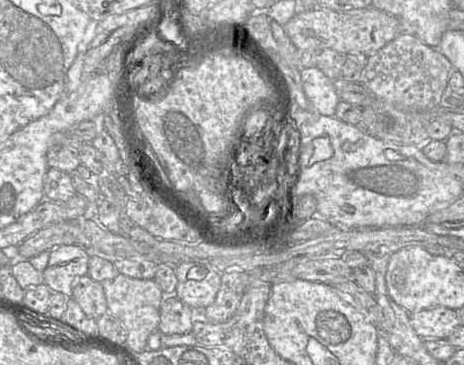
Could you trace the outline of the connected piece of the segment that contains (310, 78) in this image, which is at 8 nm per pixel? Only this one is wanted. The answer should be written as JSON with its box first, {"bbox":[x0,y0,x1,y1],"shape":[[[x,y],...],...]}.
{"bbox":[301,66,340,116],"shape":[[[317,66],[301,70],[304,93],[312,110],[325,116],[335,116],[340,98],[334,80],[328,78]]]}

